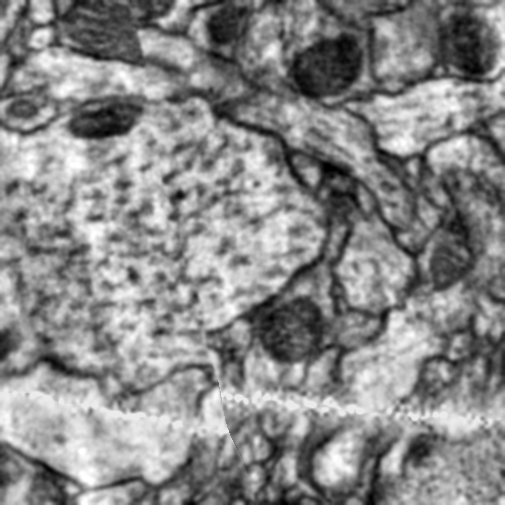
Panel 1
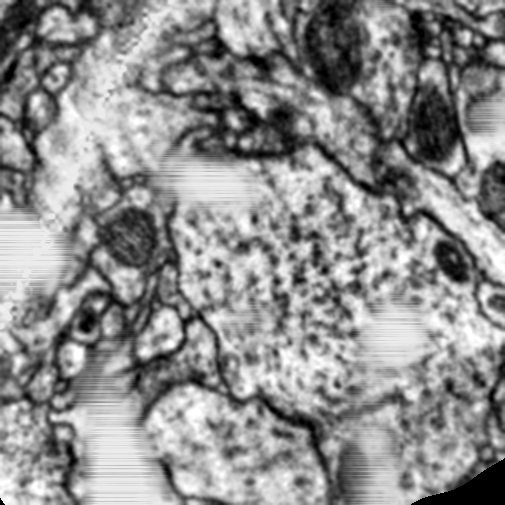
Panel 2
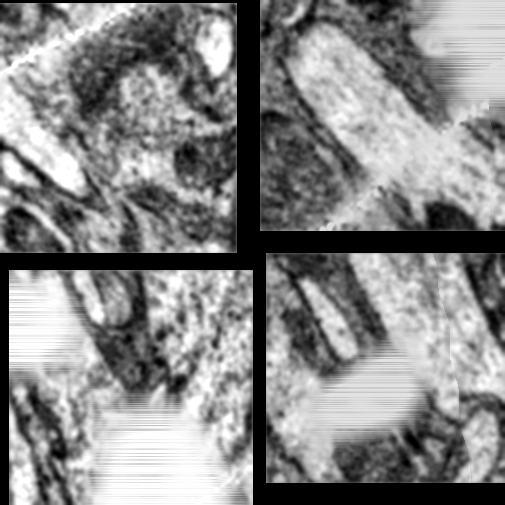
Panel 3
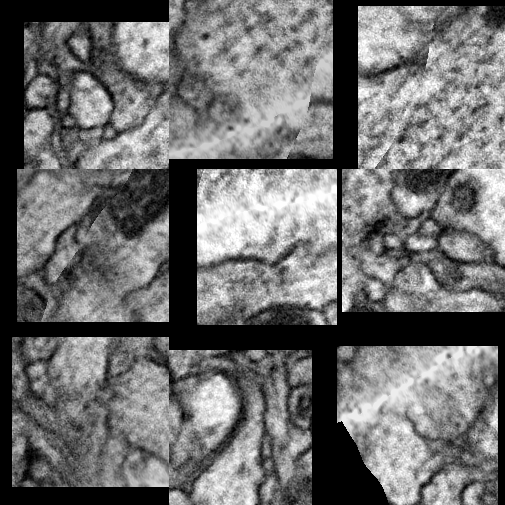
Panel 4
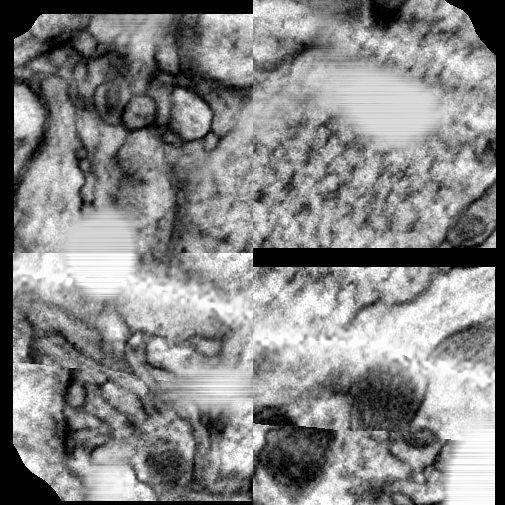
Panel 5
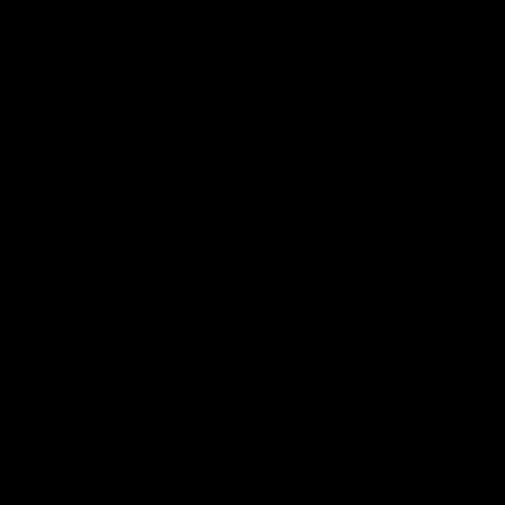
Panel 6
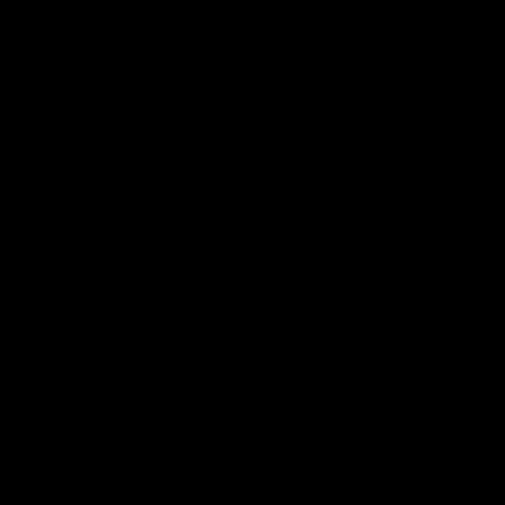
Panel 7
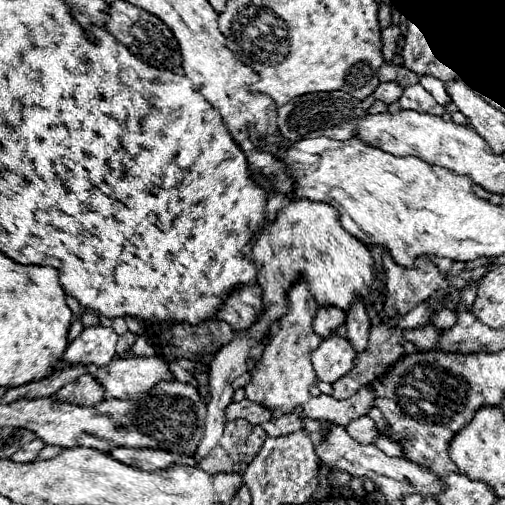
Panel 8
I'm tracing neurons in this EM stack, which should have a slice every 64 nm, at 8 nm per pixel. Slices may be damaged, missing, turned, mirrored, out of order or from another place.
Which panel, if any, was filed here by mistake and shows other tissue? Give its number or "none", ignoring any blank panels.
3

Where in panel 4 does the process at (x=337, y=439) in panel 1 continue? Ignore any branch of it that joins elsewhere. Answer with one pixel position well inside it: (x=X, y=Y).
(x=210, y=409)

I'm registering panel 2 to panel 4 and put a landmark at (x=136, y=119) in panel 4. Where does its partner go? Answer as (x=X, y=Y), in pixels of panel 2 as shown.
(x=210, y=340)

